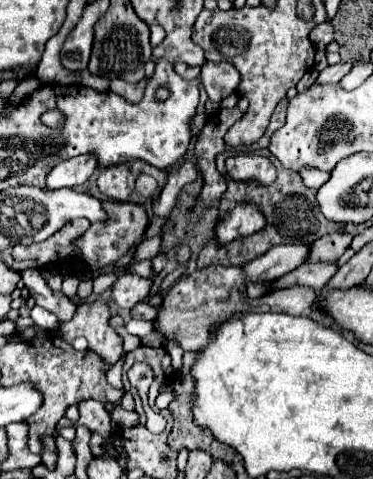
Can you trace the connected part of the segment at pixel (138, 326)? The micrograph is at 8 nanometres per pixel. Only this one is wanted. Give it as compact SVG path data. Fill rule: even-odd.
M130 319L126 323L126 331L130 335L136 335L136 337L144 337L148 333L154 331L154 321L138 321L138 319Z

